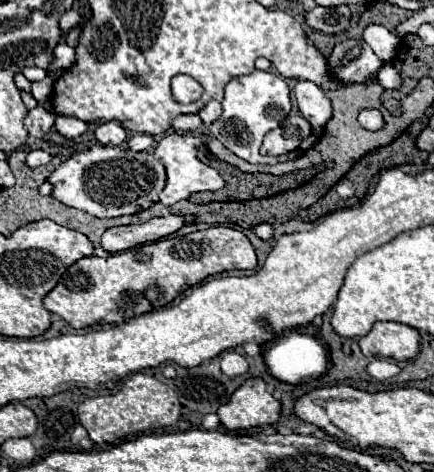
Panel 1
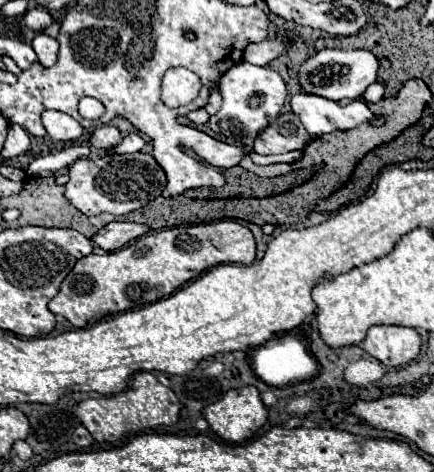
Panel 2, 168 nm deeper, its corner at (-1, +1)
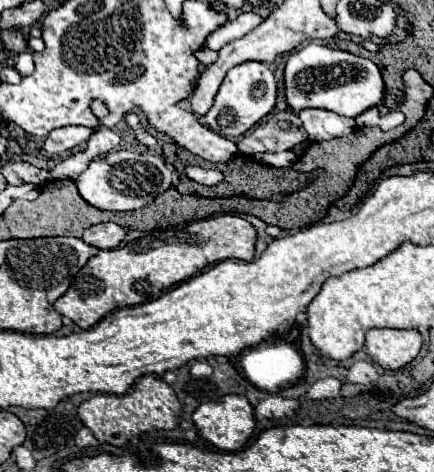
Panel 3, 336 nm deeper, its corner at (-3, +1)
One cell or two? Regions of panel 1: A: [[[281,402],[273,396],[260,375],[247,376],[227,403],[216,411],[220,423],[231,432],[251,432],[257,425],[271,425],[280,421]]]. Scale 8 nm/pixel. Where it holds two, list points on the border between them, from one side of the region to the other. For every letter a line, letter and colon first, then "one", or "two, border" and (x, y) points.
A: one

